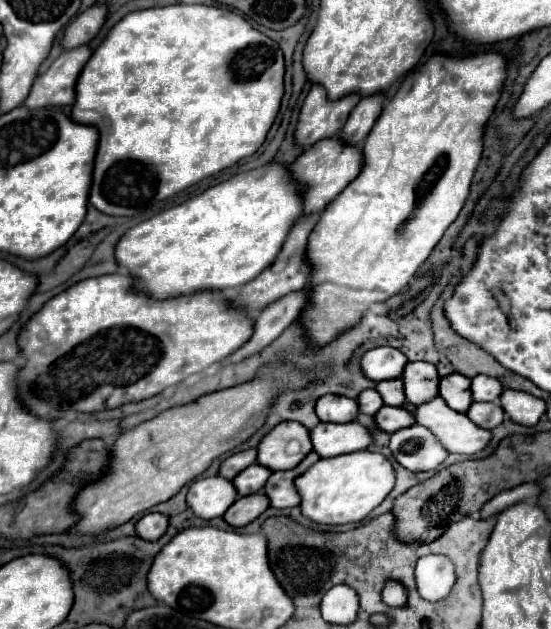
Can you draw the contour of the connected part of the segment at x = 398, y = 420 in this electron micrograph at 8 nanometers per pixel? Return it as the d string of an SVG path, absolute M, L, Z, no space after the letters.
M382 407L376 415L374 415L376 425L386 431L386 433L394 433L402 427L414 425L414 417L412 413L406 413L404 407Z

